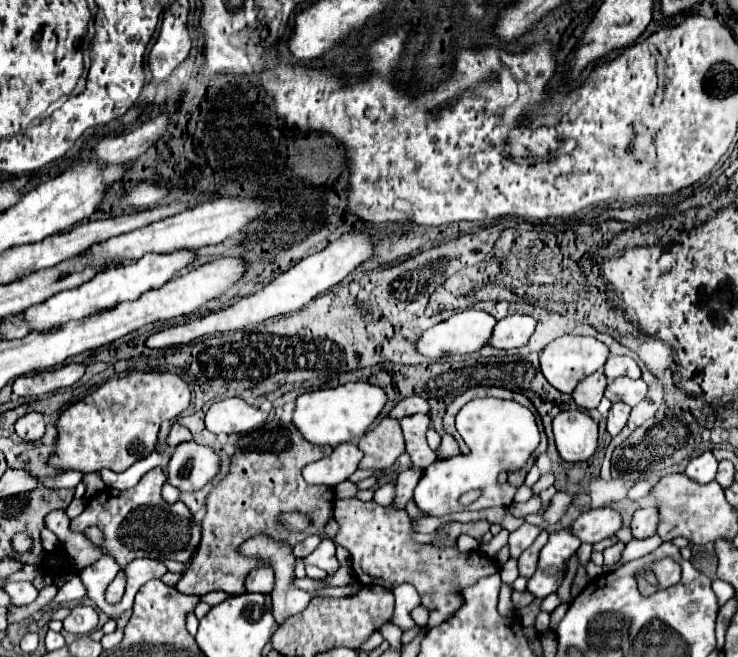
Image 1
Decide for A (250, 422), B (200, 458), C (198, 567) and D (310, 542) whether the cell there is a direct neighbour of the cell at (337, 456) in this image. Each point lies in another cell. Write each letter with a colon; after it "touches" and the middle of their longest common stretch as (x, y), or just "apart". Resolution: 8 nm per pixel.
A: apart
B: apart
C: touches (309, 463)
D: apart

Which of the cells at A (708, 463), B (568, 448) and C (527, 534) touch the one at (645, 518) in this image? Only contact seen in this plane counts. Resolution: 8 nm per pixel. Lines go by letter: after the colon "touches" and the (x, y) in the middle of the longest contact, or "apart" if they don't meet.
A: apart
B: apart
C: apart

